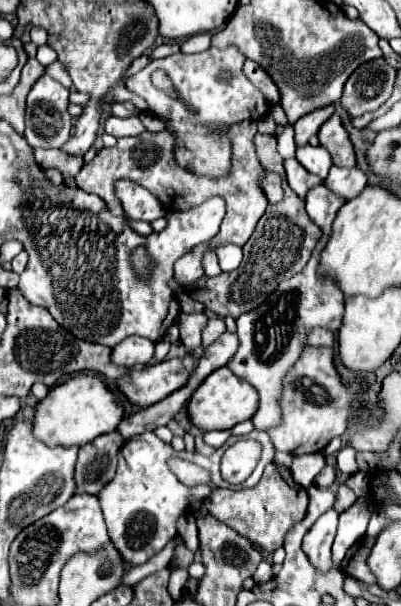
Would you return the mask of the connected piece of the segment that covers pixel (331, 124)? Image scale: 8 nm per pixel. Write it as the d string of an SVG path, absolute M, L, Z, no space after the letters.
M339 115L329 117L321 125L317 137L319 137L321 145L331 153L333 165L339 165L339 167L355 167L357 165L353 143L351 143L349 133L343 127L343 121Z

